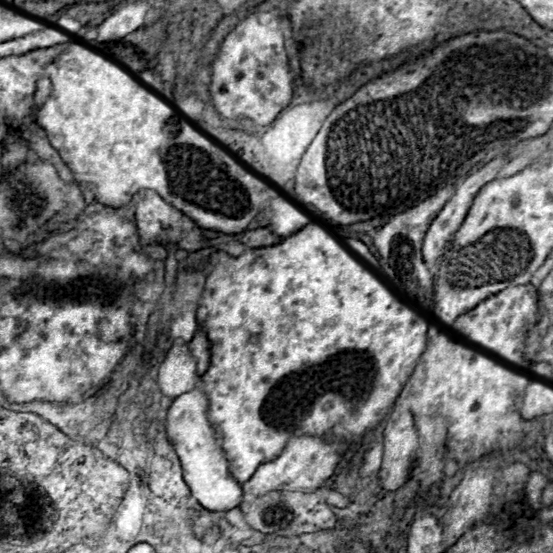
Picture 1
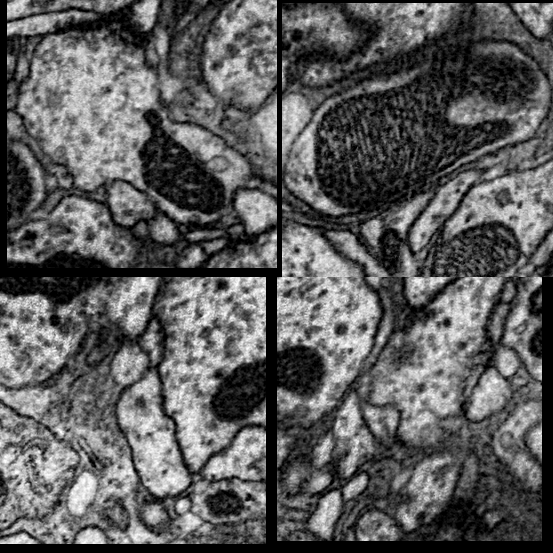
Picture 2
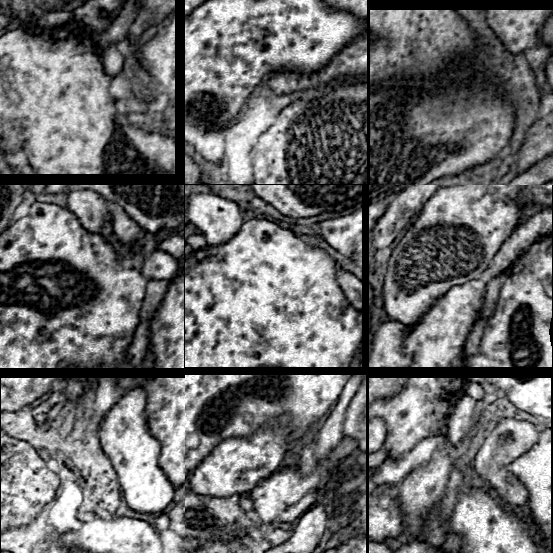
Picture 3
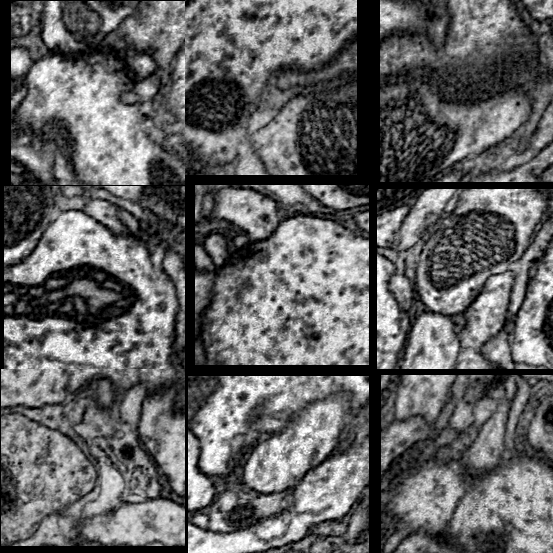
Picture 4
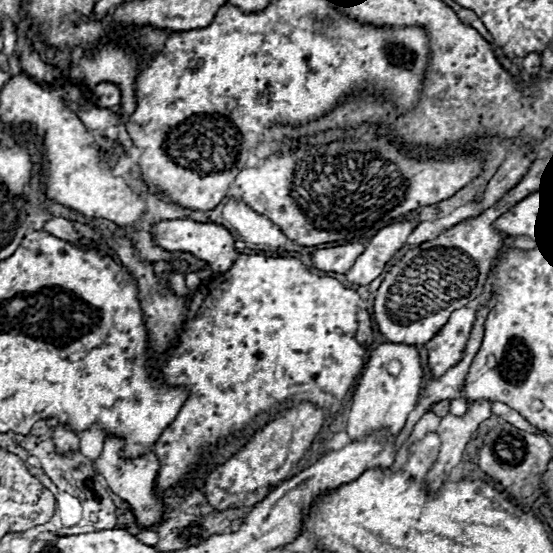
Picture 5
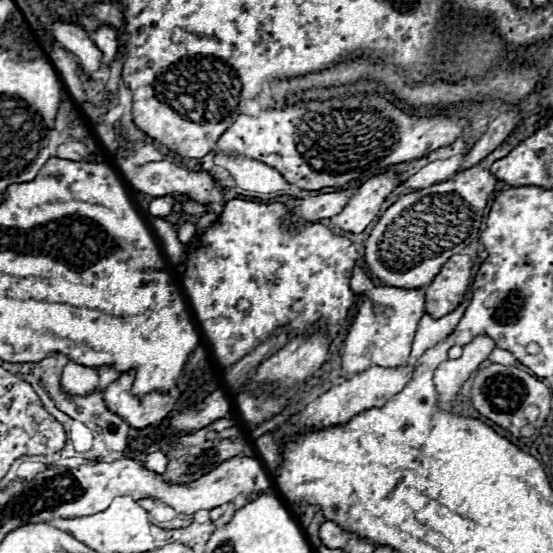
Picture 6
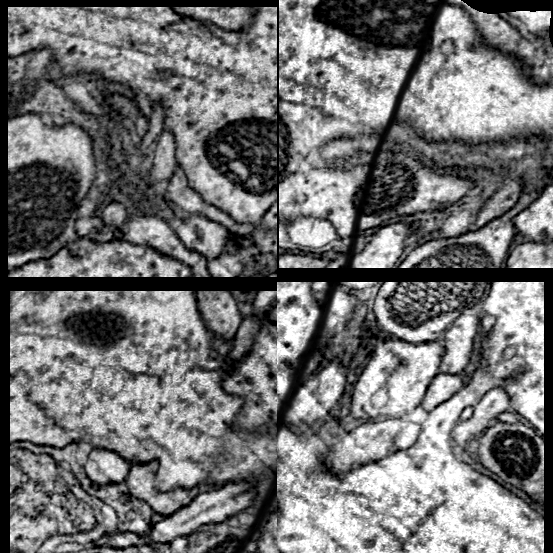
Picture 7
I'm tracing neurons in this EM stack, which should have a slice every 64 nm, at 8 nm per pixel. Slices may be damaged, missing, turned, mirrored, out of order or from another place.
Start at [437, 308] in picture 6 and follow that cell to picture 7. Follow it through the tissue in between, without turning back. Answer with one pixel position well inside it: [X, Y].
[459, 338]

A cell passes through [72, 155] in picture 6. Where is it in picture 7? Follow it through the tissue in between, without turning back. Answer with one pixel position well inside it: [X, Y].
[85, 227]

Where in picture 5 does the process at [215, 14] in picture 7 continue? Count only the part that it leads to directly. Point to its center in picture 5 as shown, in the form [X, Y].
[191, 8]

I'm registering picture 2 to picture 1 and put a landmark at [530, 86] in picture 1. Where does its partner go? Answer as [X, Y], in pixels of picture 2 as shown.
[518, 91]

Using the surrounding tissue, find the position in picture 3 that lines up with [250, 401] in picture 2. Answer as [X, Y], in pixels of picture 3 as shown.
[230, 420]

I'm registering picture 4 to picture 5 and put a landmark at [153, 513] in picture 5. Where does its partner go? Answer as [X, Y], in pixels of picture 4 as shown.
[197, 494]

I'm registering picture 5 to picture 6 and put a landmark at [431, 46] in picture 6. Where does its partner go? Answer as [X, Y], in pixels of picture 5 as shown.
[428, 103]

